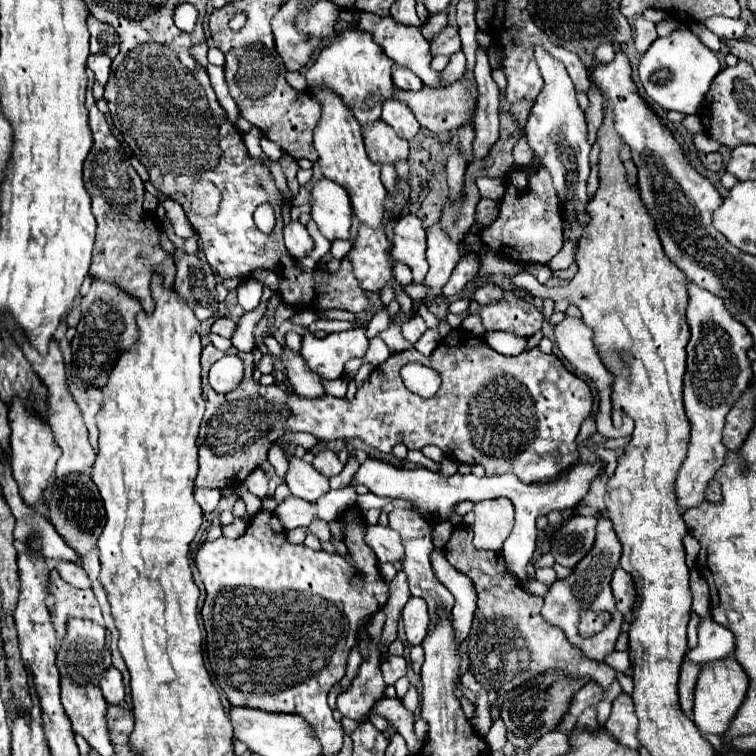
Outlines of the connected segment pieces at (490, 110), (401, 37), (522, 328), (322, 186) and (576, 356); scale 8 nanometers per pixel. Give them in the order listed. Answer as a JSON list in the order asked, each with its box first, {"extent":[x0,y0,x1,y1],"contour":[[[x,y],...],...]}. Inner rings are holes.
[{"extent":[473,49,499,159],"contour":[[[477,49],[475,83],[477,83],[477,107],[473,125],[477,141],[473,145],[473,151],[477,153],[477,159],[483,159],[499,137],[499,89],[491,79],[487,53],[481,53],[481,49]]]},{"extent":[361,13,439,89],"contour":[[[361,13],[361,29],[373,35],[373,41],[383,47],[385,55],[393,59],[401,67],[409,67],[427,87],[439,89],[439,71],[431,69],[431,53],[429,53],[429,43],[423,39],[419,29],[405,29],[403,25],[397,25],[391,17],[373,17],[373,13]]]},{"extent":[479,291,543,337],"contour":[[[505,291],[499,303],[481,307],[479,317],[487,333],[505,331],[517,337],[531,337],[541,329],[543,323],[541,311],[531,301],[519,299],[511,291]]]},{"extent":[311,177,351,239],"contour":[[[321,177],[311,189],[311,217],[319,225],[319,231],[329,239],[349,239],[351,229],[351,201],[343,185]]]},{"extent":[555,317,621,441],"contour":[[[565,317],[561,323],[555,325],[555,341],[557,341],[557,347],[561,349],[563,357],[583,375],[587,375],[595,385],[597,385],[597,393],[599,393],[599,413],[595,417],[595,423],[597,423],[597,431],[613,441],[613,439],[619,439],[621,433],[613,427],[611,423],[611,381],[613,381],[613,375],[609,373],[609,369],[603,367],[601,359],[599,359],[599,353],[593,345],[593,333],[589,333],[589,327],[585,327],[585,323],[581,319],[573,319],[573,317]]]}]

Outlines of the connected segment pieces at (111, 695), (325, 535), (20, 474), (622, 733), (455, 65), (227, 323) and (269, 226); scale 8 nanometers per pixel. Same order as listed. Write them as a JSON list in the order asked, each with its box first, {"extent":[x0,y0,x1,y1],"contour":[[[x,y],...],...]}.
[{"extent":[101,667,125,705],"contour":[[[109,667],[101,679],[101,691],[109,705],[119,705],[125,699],[125,687],[121,681],[121,673],[115,667]]]},{"extent":[309,517,331,541],"contour":[[[319,517],[313,519],[313,523],[309,525],[309,531],[313,535],[319,537],[319,541],[329,541],[331,539],[331,533],[329,533],[329,525],[325,521],[319,521]]]},{"extent":[9,401,61,507],"contour":[[[17,401],[9,407],[9,425],[11,425],[11,465],[13,465],[13,477],[17,477],[19,493],[23,501],[29,507],[37,507],[43,503],[43,493],[49,485],[49,479],[55,471],[55,465],[61,457],[61,449],[57,447],[51,429],[45,429],[33,413],[25,413]]]},{"extent":[605,693,639,749],"contour":[[[621,693],[613,701],[613,711],[605,723],[605,729],[609,735],[615,737],[617,743],[629,747],[629,749],[639,749],[639,741],[635,737],[637,733],[637,715],[633,709],[633,701],[627,693]]]},{"extent":[445,49,465,81],"contour":[[[459,49],[455,55],[451,55],[451,61],[445,69],[445,81],[453,81],[453,77],[457,77],[457,73],[465,71],[465,53],[463,49]]]},{"extent":[211,317,236,339],"contour":[[[224,317],[216,319],[211,327],[211,332],[227,339],[230,339],[235,331],[236,324],[232,320]]]},{"extent":[253,203,275,233],"contour":[[[268,203],[258,206],[253,214],[253,218],[258,229],[264,233],[270,233],[275,226],[274,211]]]}]

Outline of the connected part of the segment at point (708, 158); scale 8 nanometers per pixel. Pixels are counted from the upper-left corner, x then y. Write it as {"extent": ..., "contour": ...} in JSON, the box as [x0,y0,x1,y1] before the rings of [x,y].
{"extent":[701,153,723,171],"contour":[[[705,153],[705,155],[701,155],[701,161],[711,171],[721,171],[723,169],[723,157],[721,157],[721,153]]]}

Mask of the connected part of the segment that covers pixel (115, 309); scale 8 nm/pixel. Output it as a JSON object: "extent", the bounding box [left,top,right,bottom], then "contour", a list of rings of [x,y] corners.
{"extent":[71,281,143,389],"contour":[[[93,281],[91,291],[81,299],[81,321],[77,325],[77,335],[71,341],[73,383],[83,387],[95,387],[95,389],[105,387],[109,373],[113,371],[121,353],[125,353],[139,339],[135,317],[141,311],[143,307],[135,297],[127,297],[125,291],[119,291],[115,285],[109,285],[105,281]]]}

